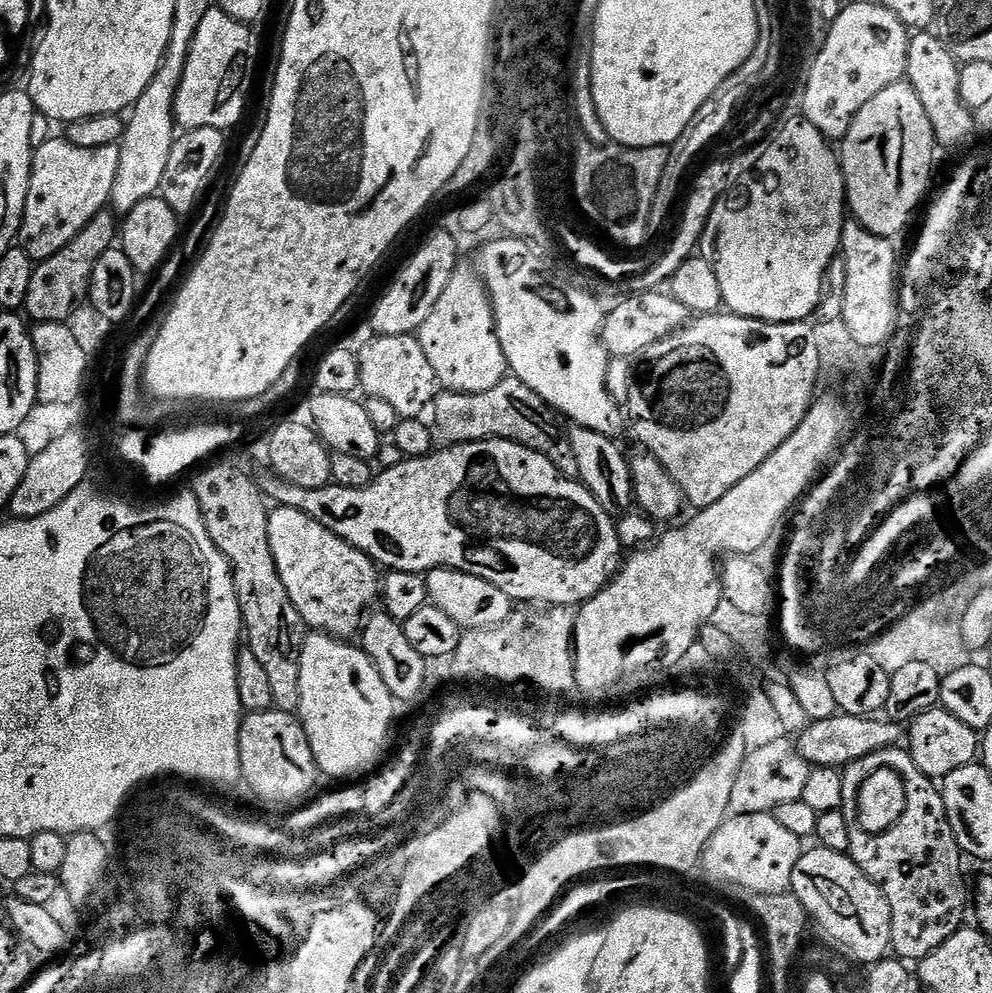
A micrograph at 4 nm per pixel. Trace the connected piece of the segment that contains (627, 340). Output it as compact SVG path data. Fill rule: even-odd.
M663 291L637 292L629 295L604 317L604 331L602 339L612 358L633 358L641 352L647 353L648 347L662 338L666 338L686 327L690 322L690 313L682 302L678 302L670 294Z

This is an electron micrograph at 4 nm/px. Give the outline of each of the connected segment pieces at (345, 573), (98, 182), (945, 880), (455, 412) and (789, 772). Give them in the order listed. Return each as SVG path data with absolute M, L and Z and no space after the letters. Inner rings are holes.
M273 507L268 514L268 537L282 586L286 586L286 594L290 594L290 602L302 614L305 625L337 640L351 641L382 592L382 572L376 561L302 510Z
M49 138L41 148L33 151L30 186L26 194L24 217L20 223L18 244L26 250L26 254L30 254L34 262L54 258L54 254L58 254L58 250L62 250L66 242L71 242L78 235L78 230L82 230L82 226L86 226L90 218L94 218L94 214L109 207L114 190L114 177L118 175L119 153L119 147L114 144L86 150L83 146L74 146L67 138Z
M903 747L883 748L874 754L866 754L866 758L858 758L854 763L847 765L843 769L844 777L842 778L842 811L846 818L846 827L850 830L850 853L854 863L861 868L864 873L875 882L879 888L884 891L886 902L892 911L892 934L891 934L891 951L897 959L905 962L919 962L928 957L941 944L948 941L959 928L965 927L964 911L970 908L970 888L964 885L964 872L960 869L960 860L962 861L962 853L958 842L954 838L954 830L948 821L948 811L944 805L944 793L939 787L936 788L931 779L925 778L918 770L918 766L914 766L914 758L912 753ZM887 772L897 772L900 776L905 776L912 784L896 784L893 788L887 788L884 784L868 784L875 776L884 776Z
M505 378L491 390L482 390L482 394L462 394L444 390L437 395L434 409L437 419L435 431L439 435L441 432L448 439L445 441L452 444L469 444L479 440L509 440L550 458L550 462L554 462L554 466L566 478L580 478L578 461L574 459L574 450L570 446L565 429L560 429L561 421L557 413L521 380Z
M789 737L753 747L738 773L729 811L735 816L772 812L782 802L800 800L811 769L808 760L802 758L799 747Z

